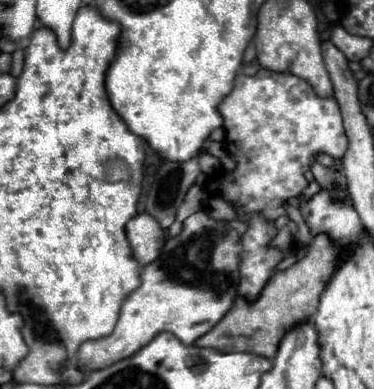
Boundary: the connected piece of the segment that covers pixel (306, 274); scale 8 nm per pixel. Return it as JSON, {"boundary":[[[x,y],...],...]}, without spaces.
{"boundary":[[[314,237],[312,253],[308,253],[304,261],[298,261],[290,269],[276,273],[266,283],[258,299],[248,301],[246,297],[238,297],[230,313],[226,313],[226,317],[212,331],[200,337],[194,345],[212,347],[224,353],[250,351],[260,357],[272,359],[276,355],[278,341],[286,333],[286,329],[290,329],[300,321],[310,321],[314,317],[318,309],[320,289],[324,289],[328,273],[332,273],[332,249],[328,249],[328,241],[324,241],[324,237]]]}

